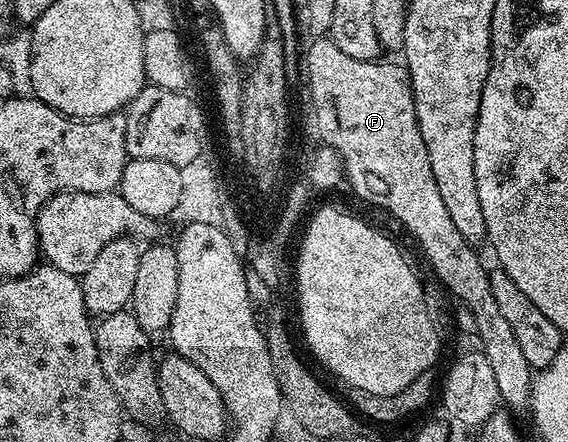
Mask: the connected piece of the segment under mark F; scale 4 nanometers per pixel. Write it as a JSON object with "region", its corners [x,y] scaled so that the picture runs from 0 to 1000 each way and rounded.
{"region":[[[560,84],[539,115],[539,179],[548,188],[546,206],[553,215],[567,215],[567,290],[560,305],[565,321],[595,344],[606,380],[606,405],[616,423],[644,459],[660,459],[674,468],[694,495],[702,495],[715,511],[715,523],[736,548],[746,584],[757,593],[764,622],[801,667],[812,692],[831,699],[831,717],[838,717],[838,767],[845,771],[845,792],[859,808],[859,826],[866,826],[866,844],[873,853],[873,880],[880,880],[880,905],[900,921],[896,928],[924,932],[933,919],[933,871],[937,835],[924,812],[915,778],[901,753],[894,726],[873,692],[866,674],[863,613],[842,588],[836,561],[803,518],[796,491],[789,491],[789,471],[775,448],[775,428],[768,428],[768,400],[761,391],[761,364],[754,364],[754,337],[746,328],[746,310],[739,310],[739,283],[729,244],[729,204],[722,199],[722,172],[713,149],[674,138],[634,138],[627,129],[613,129],[613,120],[599,120],[586,88]]]}

